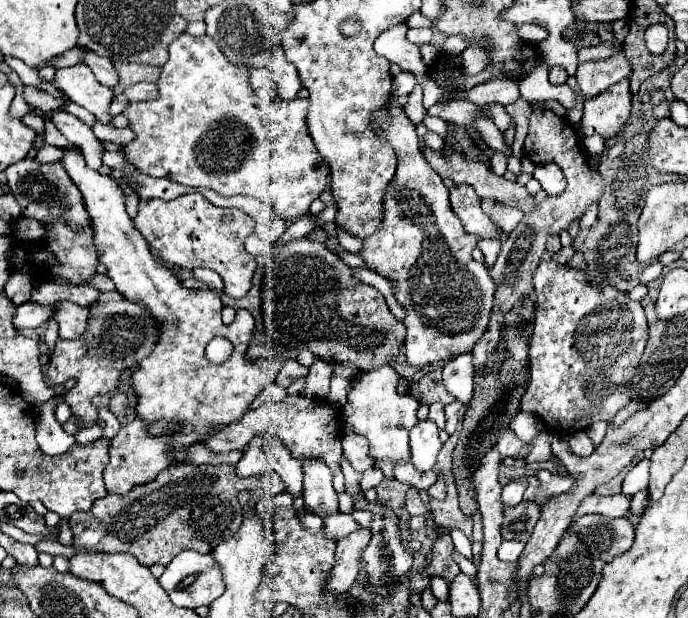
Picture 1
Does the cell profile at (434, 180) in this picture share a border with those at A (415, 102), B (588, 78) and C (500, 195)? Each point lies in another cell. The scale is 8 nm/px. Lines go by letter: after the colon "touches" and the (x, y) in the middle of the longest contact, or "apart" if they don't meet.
A: touches (408, 117)
B: apart
C: touches (429, 164)

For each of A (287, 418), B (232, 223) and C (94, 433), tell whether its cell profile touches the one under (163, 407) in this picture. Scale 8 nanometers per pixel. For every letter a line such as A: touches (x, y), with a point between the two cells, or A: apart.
A: touches (224, 427)
B: touches (150, 247)
C: apart

